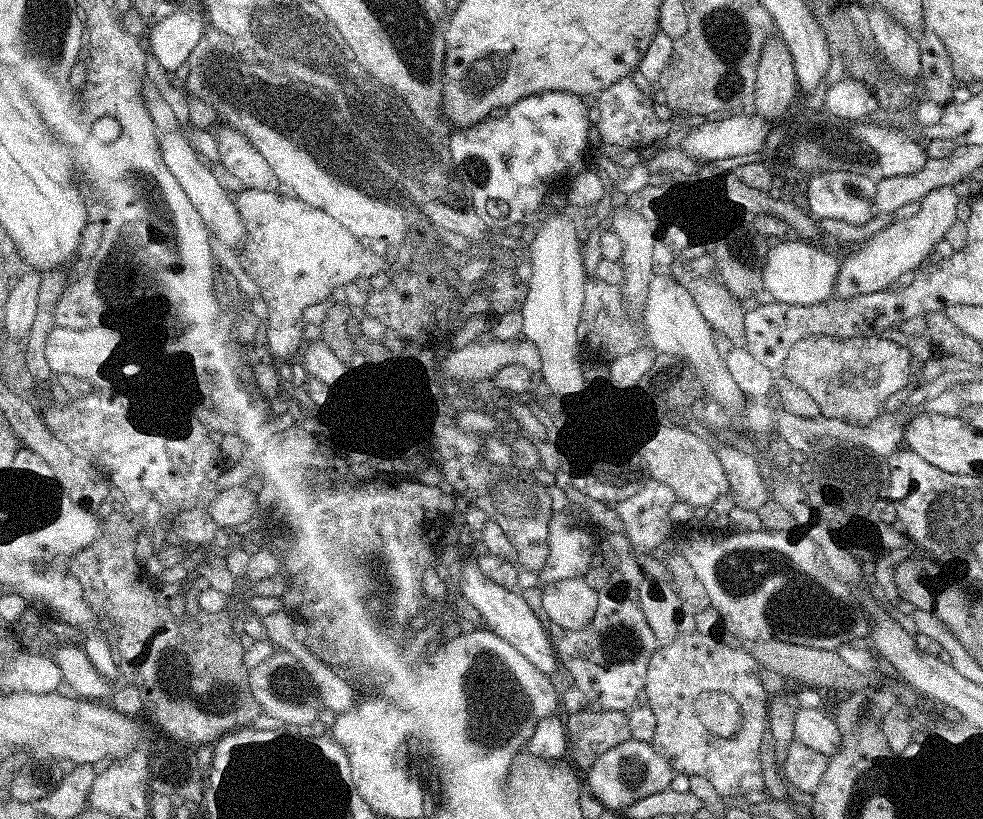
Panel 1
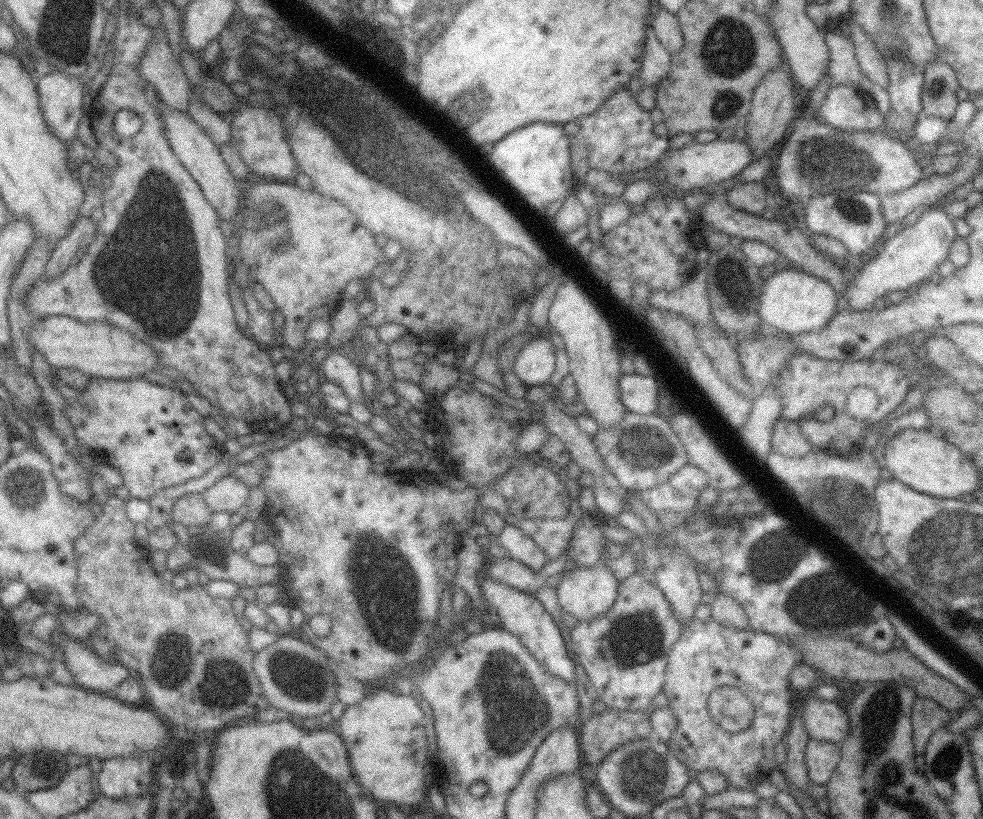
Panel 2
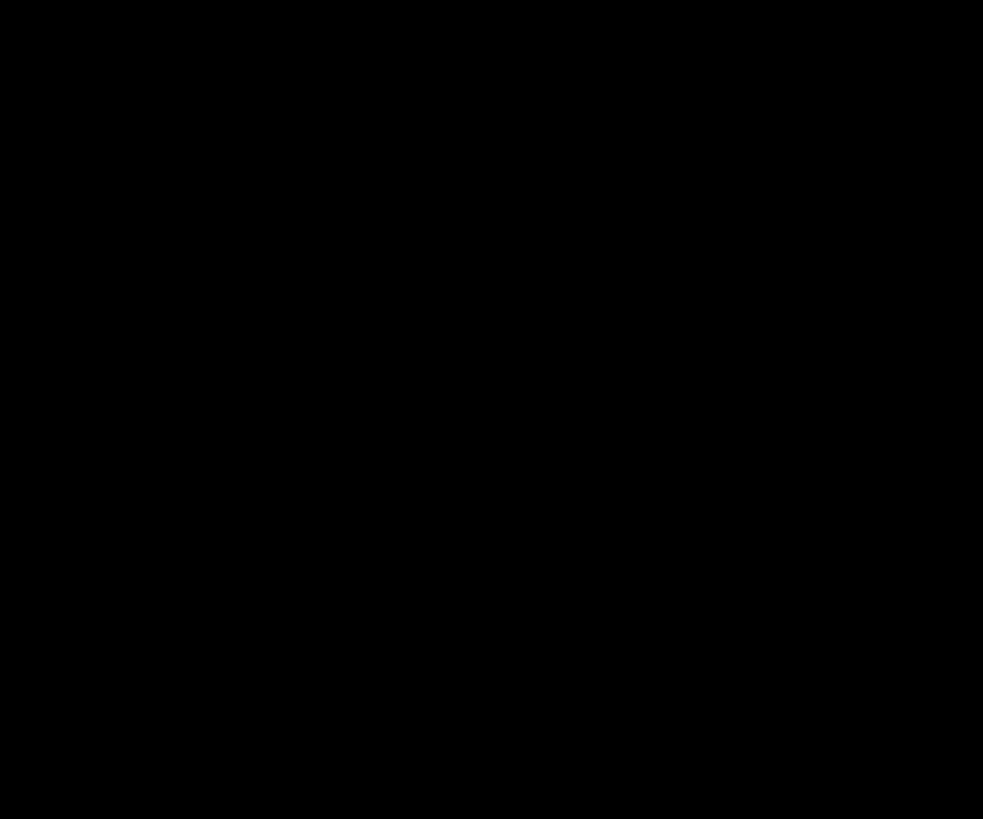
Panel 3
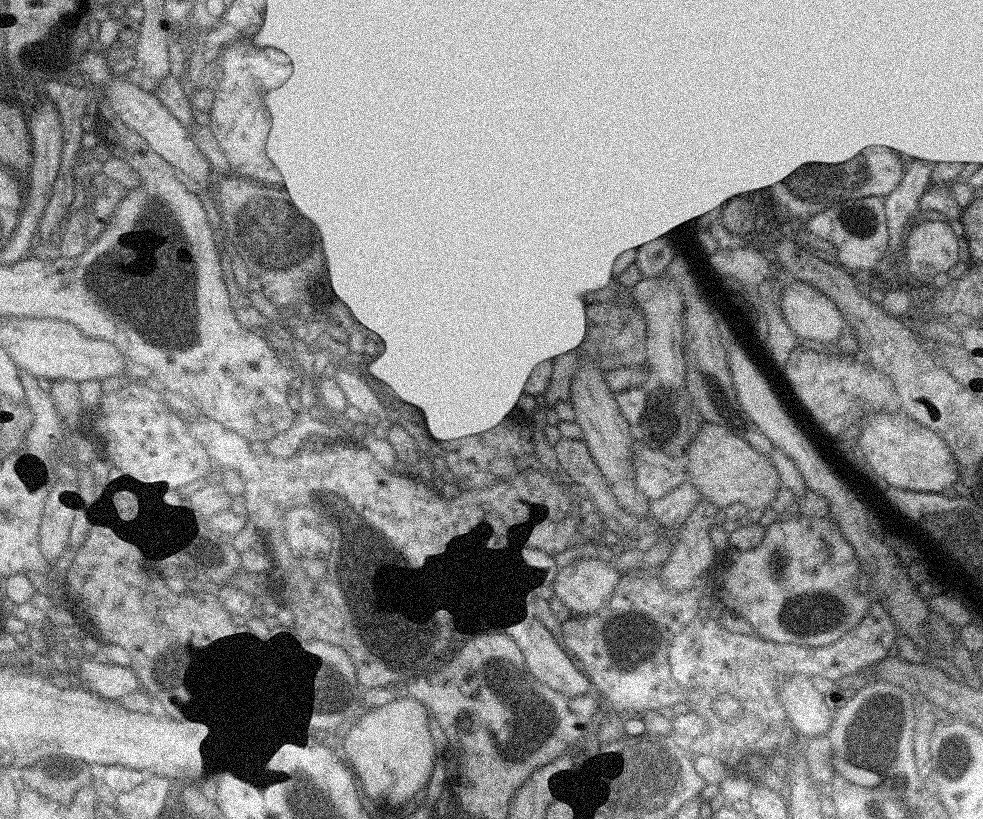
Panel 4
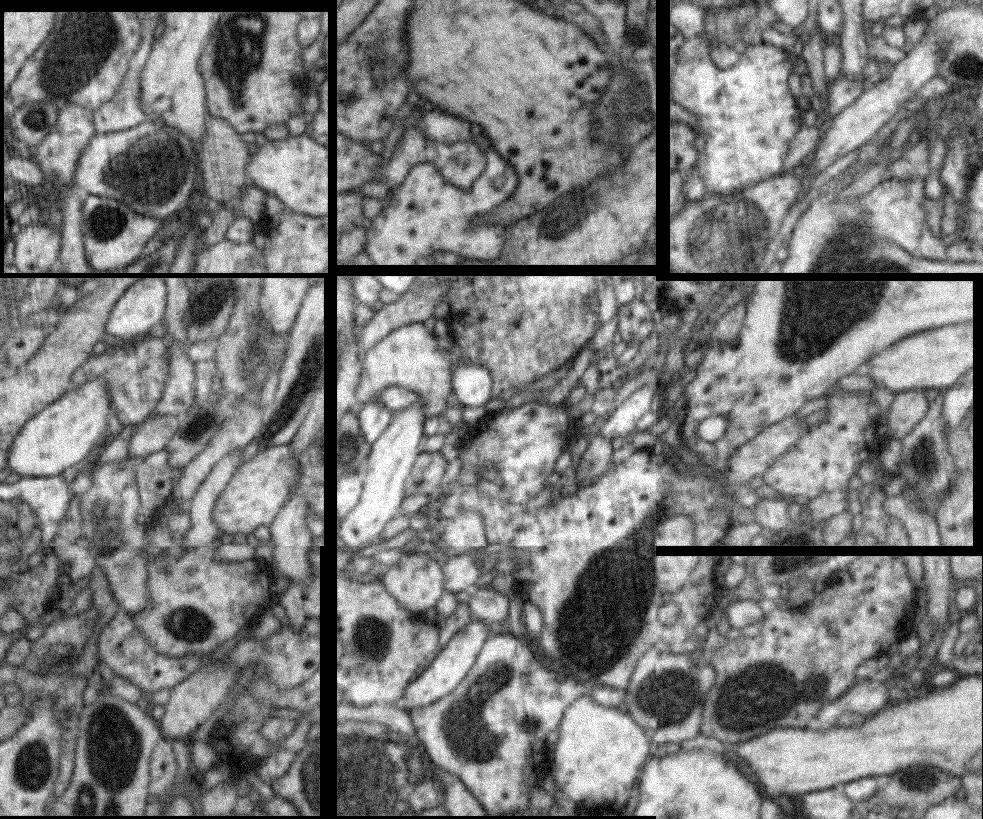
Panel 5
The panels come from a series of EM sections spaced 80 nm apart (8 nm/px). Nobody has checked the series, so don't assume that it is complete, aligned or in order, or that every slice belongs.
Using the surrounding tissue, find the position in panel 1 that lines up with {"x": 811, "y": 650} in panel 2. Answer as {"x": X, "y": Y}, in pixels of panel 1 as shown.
{"x": 790, "y": 659}

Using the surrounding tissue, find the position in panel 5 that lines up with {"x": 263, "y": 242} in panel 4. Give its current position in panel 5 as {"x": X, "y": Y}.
{"x": 739, "y": 247}

